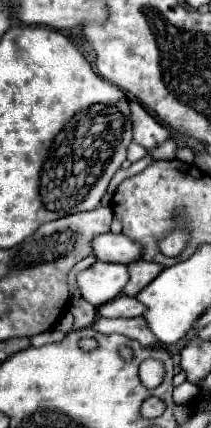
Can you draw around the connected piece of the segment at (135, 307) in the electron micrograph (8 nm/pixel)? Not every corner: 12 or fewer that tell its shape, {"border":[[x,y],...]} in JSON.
{"border":[[117,296],[99,308],[101,318],[135,318],[145,306]]}

